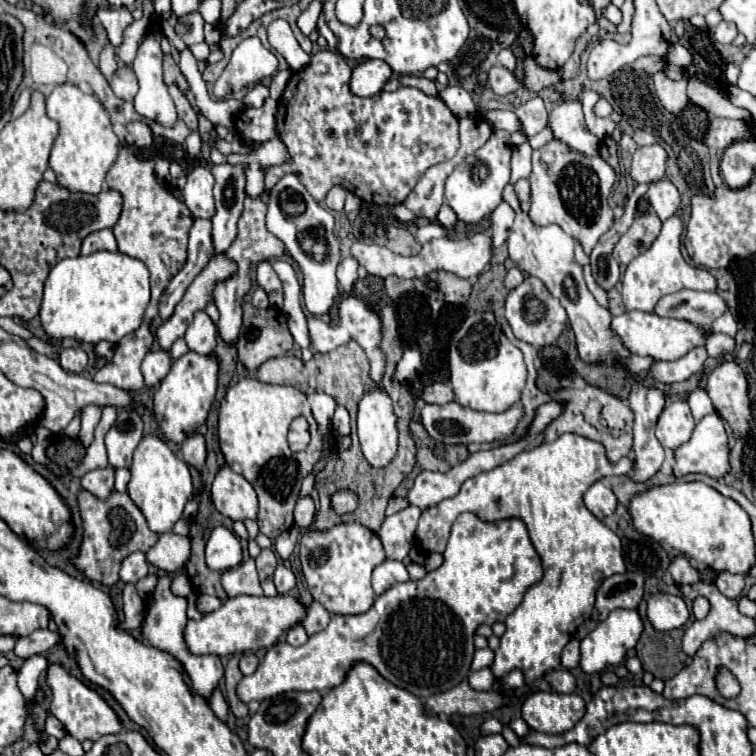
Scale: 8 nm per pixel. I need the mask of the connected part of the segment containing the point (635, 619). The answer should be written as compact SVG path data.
M615 609L609 613L605 621L601 621L583 641L581 641L581 669L591 673L601 673L607 667L617 667L629 649L633 649L639 641L639 635L643 631L643 621L635 609Z

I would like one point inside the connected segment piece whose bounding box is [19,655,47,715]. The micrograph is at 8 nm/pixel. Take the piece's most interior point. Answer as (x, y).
(28, 674)

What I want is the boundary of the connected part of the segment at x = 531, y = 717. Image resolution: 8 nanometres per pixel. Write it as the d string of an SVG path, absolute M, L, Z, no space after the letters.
M533 691L521 707L523 721L541 733L561 735L585 715L585 701L577 693Z

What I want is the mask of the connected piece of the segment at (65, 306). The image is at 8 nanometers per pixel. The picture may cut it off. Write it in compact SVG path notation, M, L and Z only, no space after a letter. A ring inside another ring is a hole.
M97 251L59 261L45 281L39 319L49 339L81 339L83 343L117 343L143 323L143 311L149 303L149 271L129 255Z

